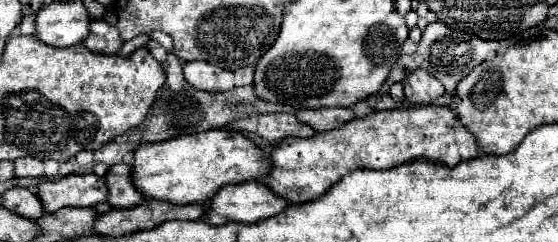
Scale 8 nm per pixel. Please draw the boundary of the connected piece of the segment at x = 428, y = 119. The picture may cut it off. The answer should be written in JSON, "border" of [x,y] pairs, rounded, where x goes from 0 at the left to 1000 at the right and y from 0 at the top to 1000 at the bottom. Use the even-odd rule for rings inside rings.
{"border":[[[751,438],[733,455],[690,455],[690,463],[668,463],[651,488],[629,496],[629,512],[615,512],[611,529],[565,554],[557,570],[511,570],[500,603],[489,612],[482,636],[489,702],[475,736],[478,769],[496,793],[500,810],[514,818],[522,843],[532,835],[554,835],[579,810],[597,760],[604,760],[618,719],[643,702],[643,694],[672,694],[672,702],[694,702],[704,686],[715,686],[733,661],[765,653],[765,661],[790,661],[801,686],[815,686],[830,661],[855,653],[858,612],[848,545],[819,496],[819,463],[801,438]]]}

